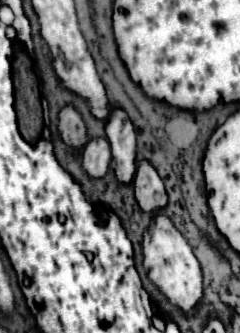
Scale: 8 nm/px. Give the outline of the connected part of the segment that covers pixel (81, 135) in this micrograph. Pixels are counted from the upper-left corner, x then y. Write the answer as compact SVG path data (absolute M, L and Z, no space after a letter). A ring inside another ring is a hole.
M68 104L68 106L64 106L64 108L60 110L58 130L60 130L60 138L62 138L66 144L74 146L76 150L78 150L80 146L84 146L84 142L88 140L88 138L86 138L86 124L84 124L80 112L78 112L72 104Z

